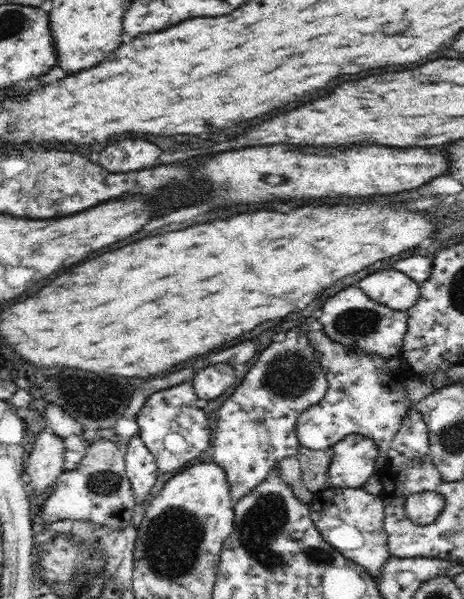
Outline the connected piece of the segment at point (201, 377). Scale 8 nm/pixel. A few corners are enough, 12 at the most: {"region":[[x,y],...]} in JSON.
{"region":[[216,363],[195,373],[200,399],[216,399],[235,382],[234,369]]}

